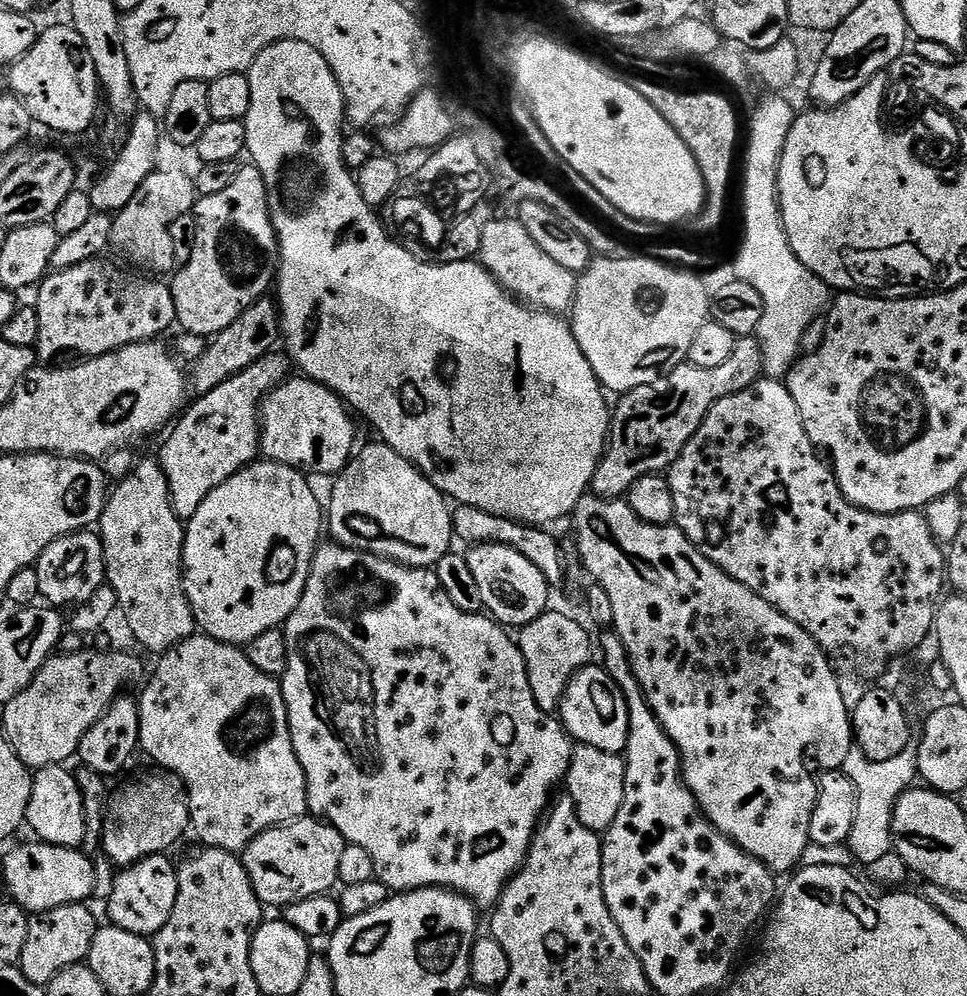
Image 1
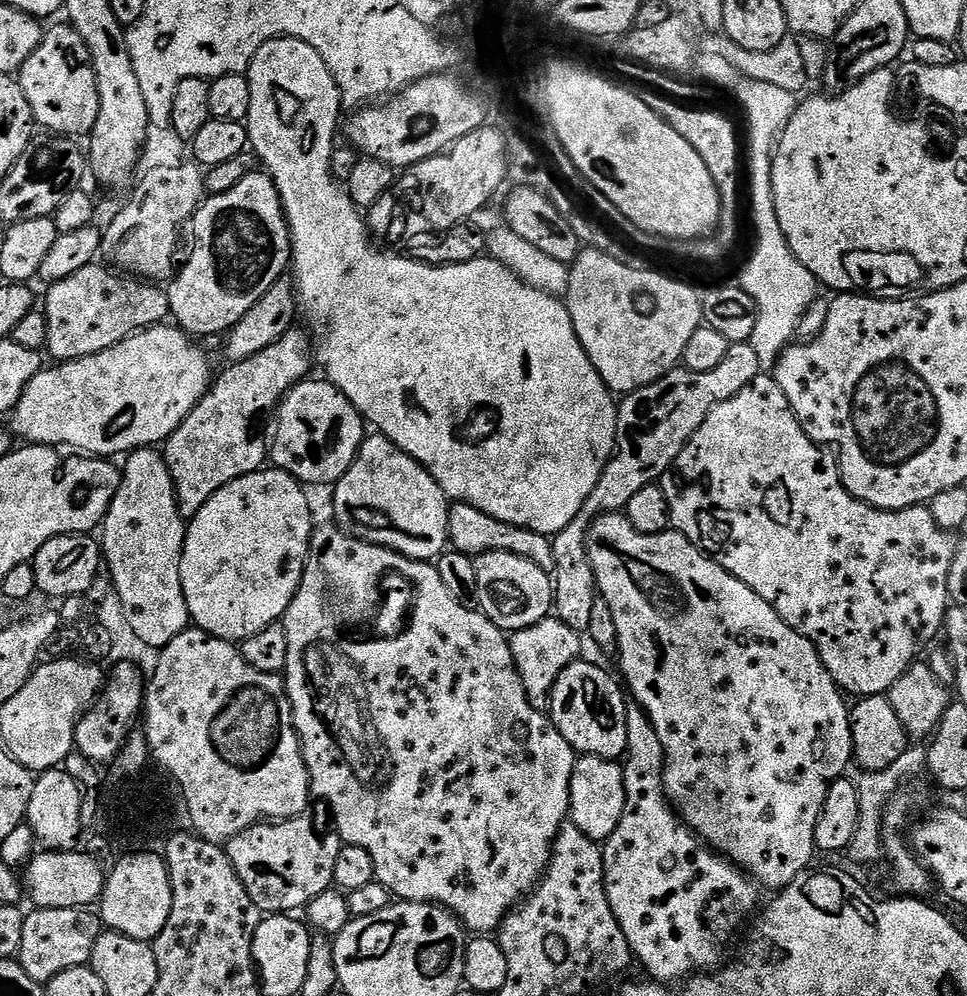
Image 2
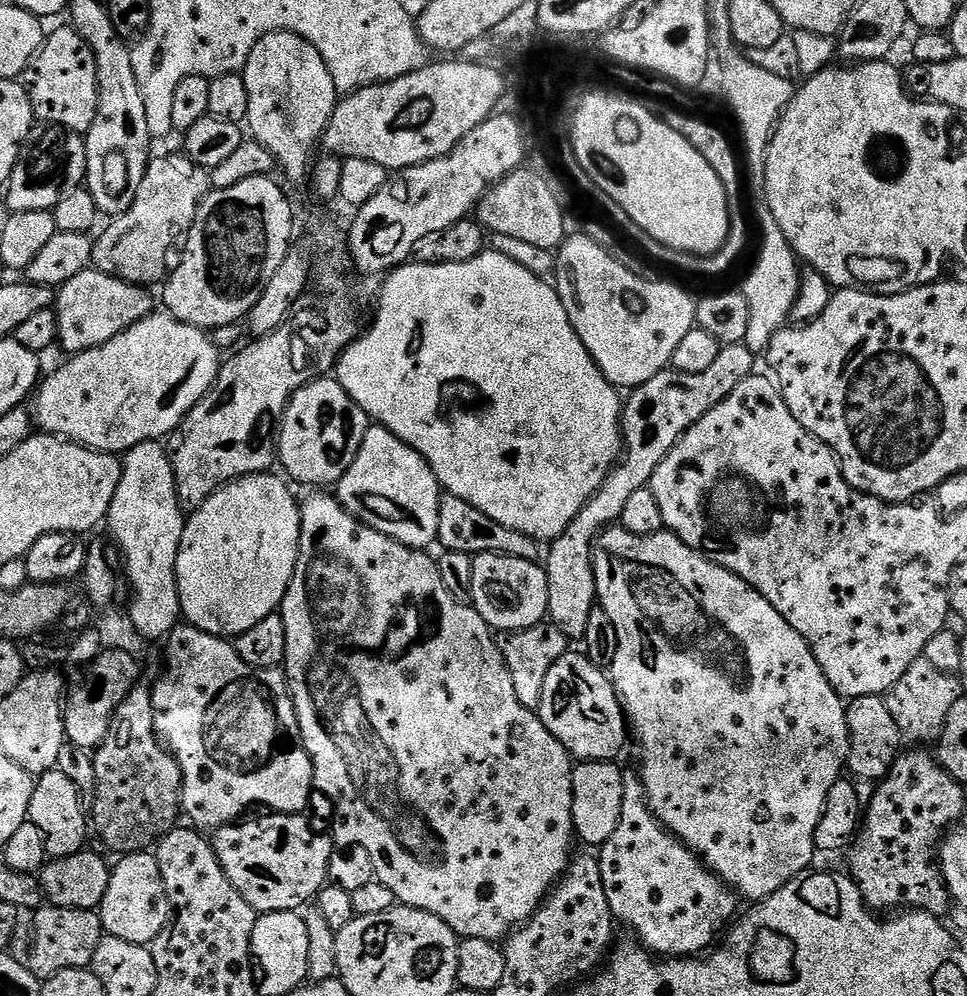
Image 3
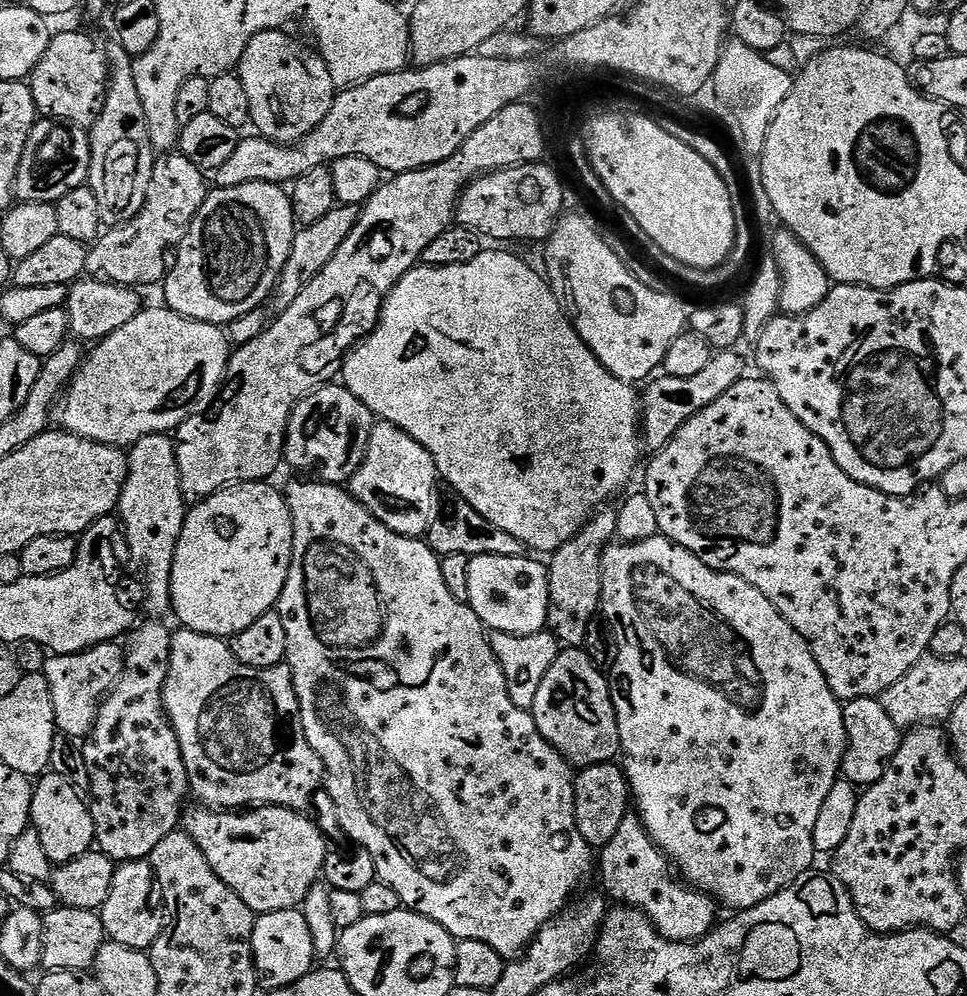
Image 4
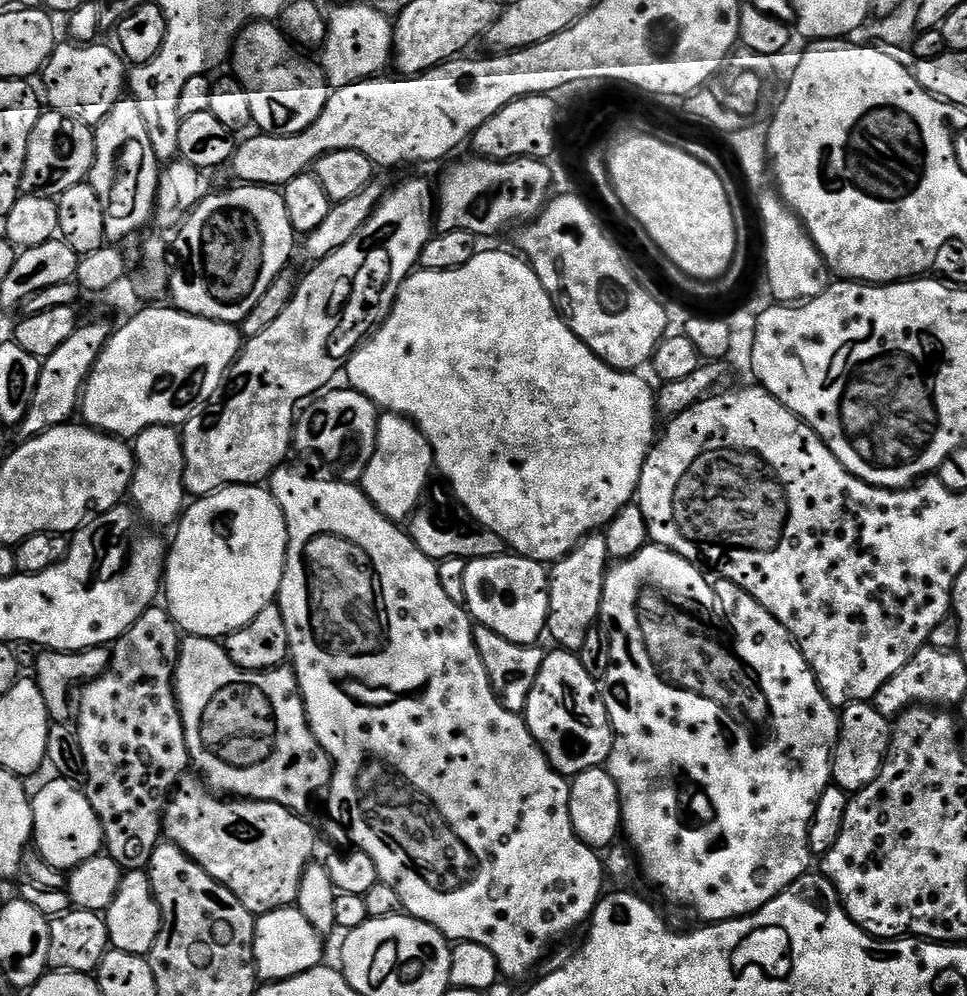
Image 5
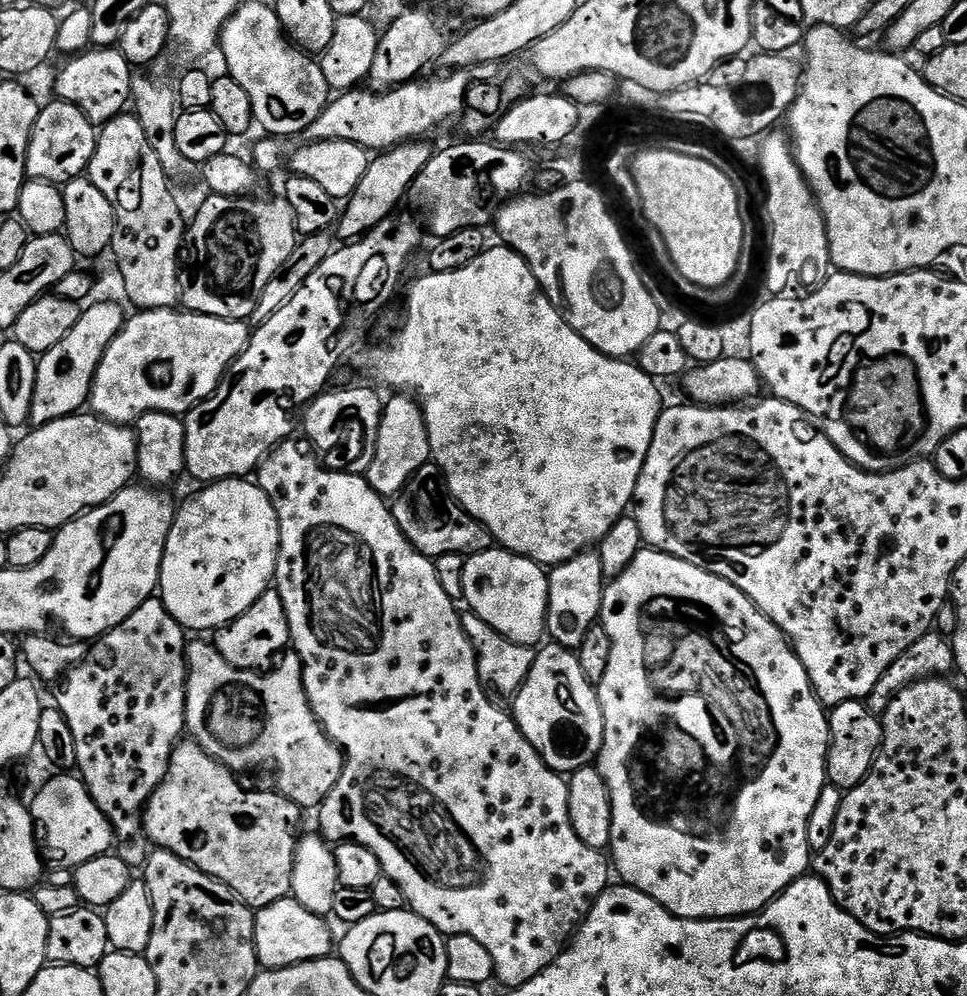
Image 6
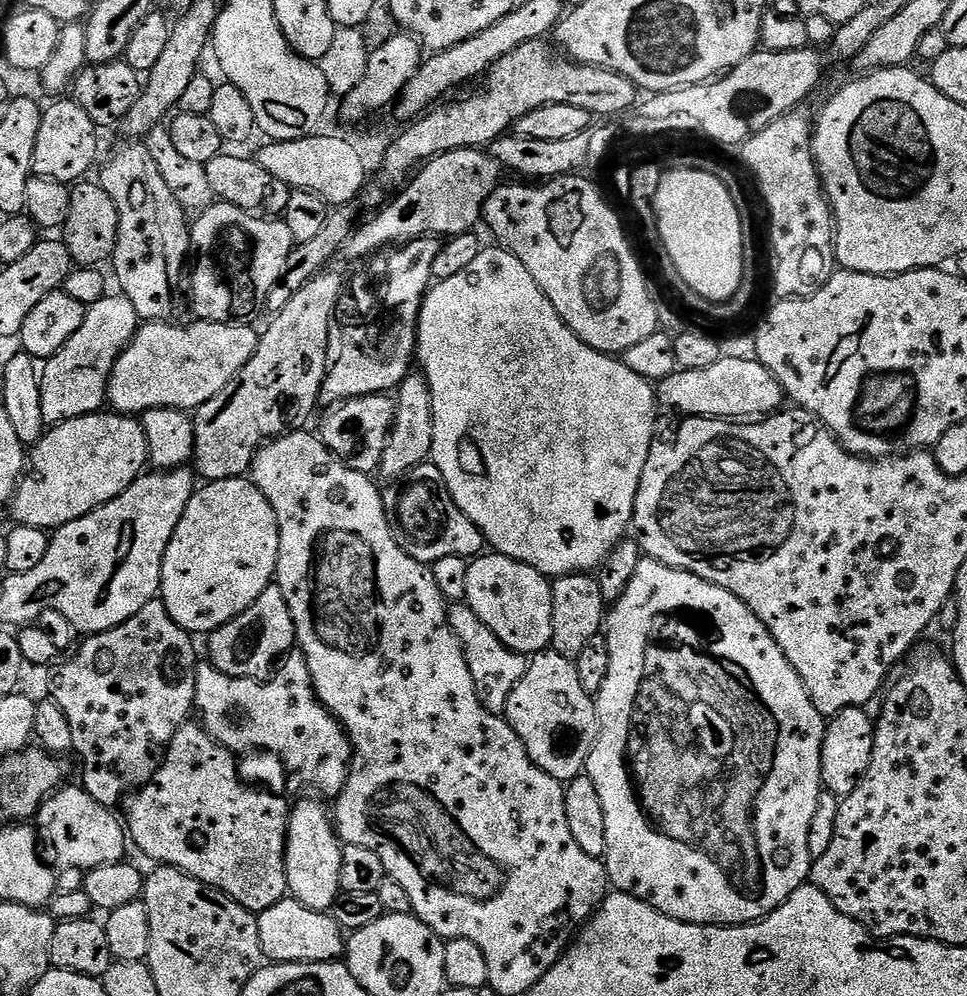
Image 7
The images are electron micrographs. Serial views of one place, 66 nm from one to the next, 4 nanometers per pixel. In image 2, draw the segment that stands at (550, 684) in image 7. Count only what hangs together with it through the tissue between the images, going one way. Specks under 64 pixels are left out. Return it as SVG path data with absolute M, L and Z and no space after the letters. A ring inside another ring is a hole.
M584 658L578 659L573 664L568 664L558 674L558 680L554 682L552 687L550 719L553 726L562 734L562 738L566 738L566 742L570 742L570 746L577 754L601 756L607 760L619 761L628 751L626 692L617 677L616 681L606 669L599 668L596 664L587 664L586 660Z

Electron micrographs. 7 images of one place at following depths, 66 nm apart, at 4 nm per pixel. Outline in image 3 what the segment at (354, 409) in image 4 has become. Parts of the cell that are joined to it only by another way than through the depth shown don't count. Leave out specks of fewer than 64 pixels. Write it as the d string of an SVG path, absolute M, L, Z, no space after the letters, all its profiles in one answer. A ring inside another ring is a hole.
M335 378L312 380L302 386L292 395L287 408L284 409L284 420L278 433L278 464L284 467L289 481L297 480L300 484L329 484L335 486L350 470L350 466L358 458L358 450L362 446L362 438L366 438L366 430L370 421L357 404L352 401L350 394Z

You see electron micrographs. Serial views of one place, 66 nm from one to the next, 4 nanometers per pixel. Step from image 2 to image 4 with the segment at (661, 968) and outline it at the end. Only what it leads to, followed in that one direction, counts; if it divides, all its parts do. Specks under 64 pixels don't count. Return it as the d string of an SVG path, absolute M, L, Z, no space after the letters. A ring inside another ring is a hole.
M629 814L622 818L622 826L618 826L614 838L599 849L598 868L599 864L600 876L604 879L603 891L609 897L612 895L617 905L642 912L667 940L683 944L702 940L717 923L717 901L677 875L671 859L652 841L639 815Z

